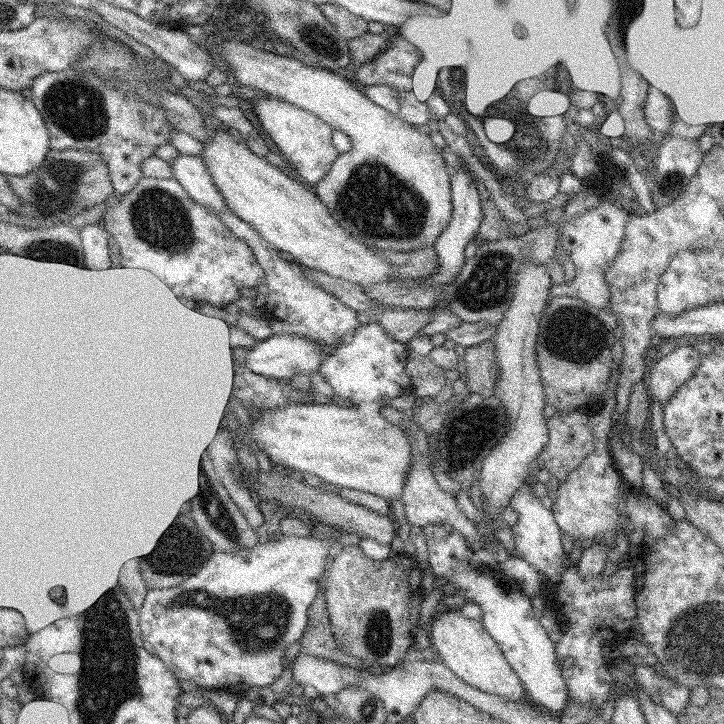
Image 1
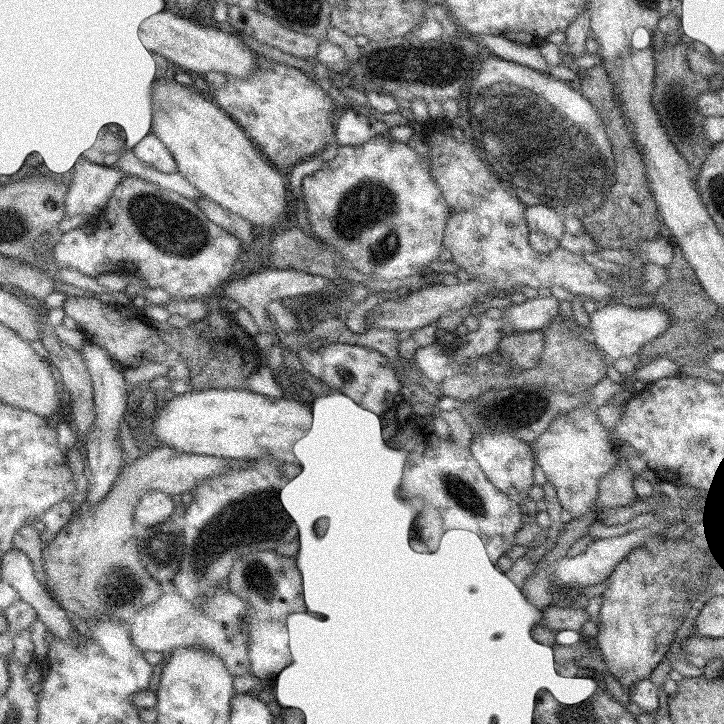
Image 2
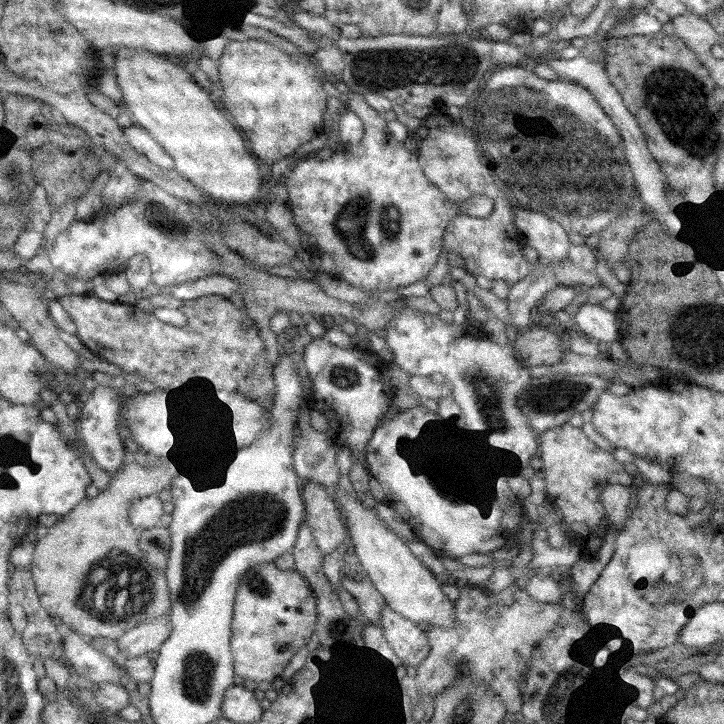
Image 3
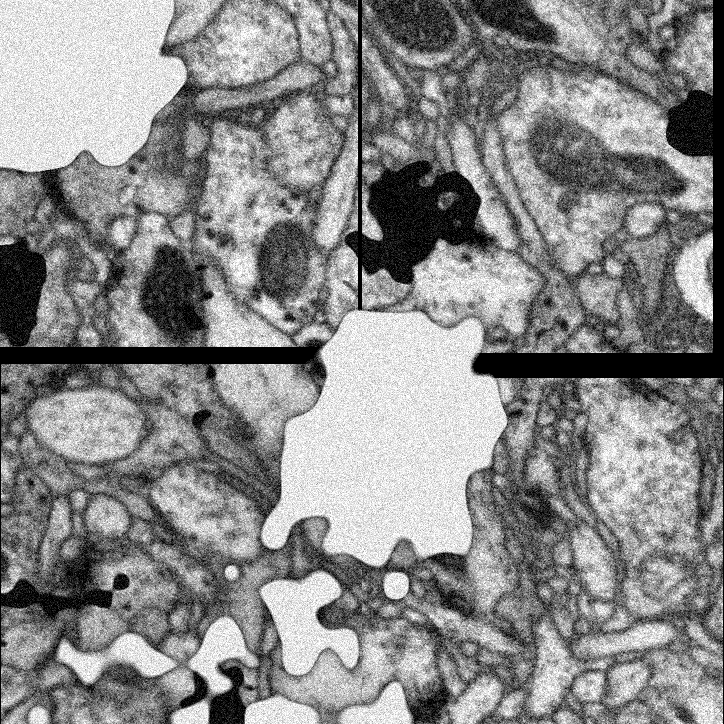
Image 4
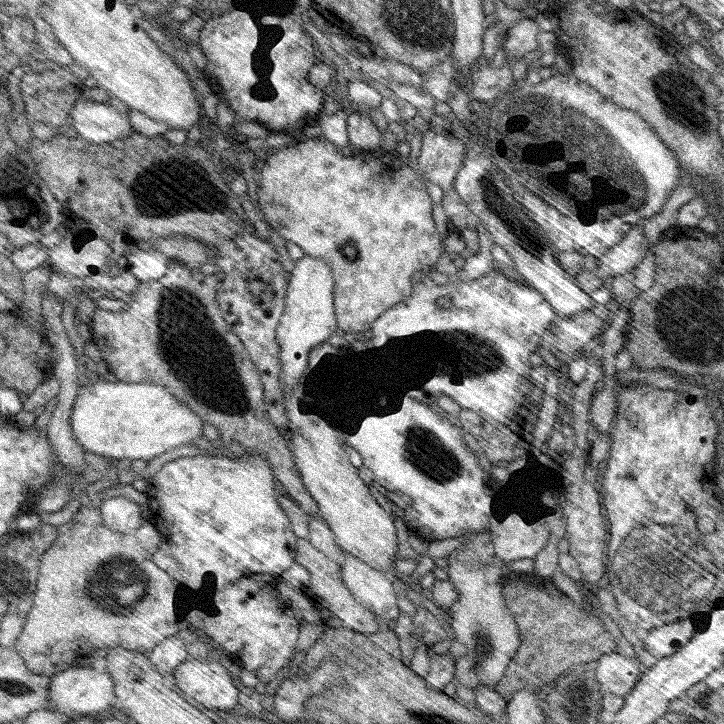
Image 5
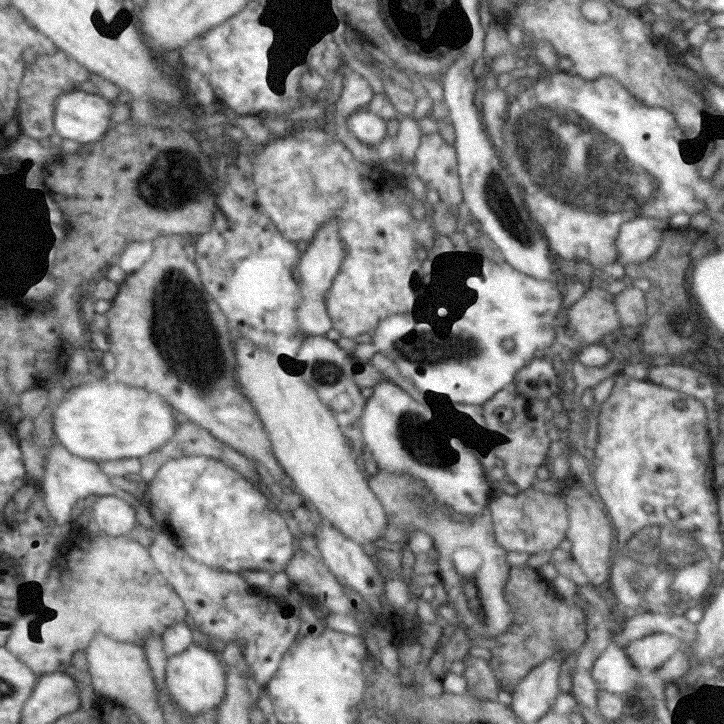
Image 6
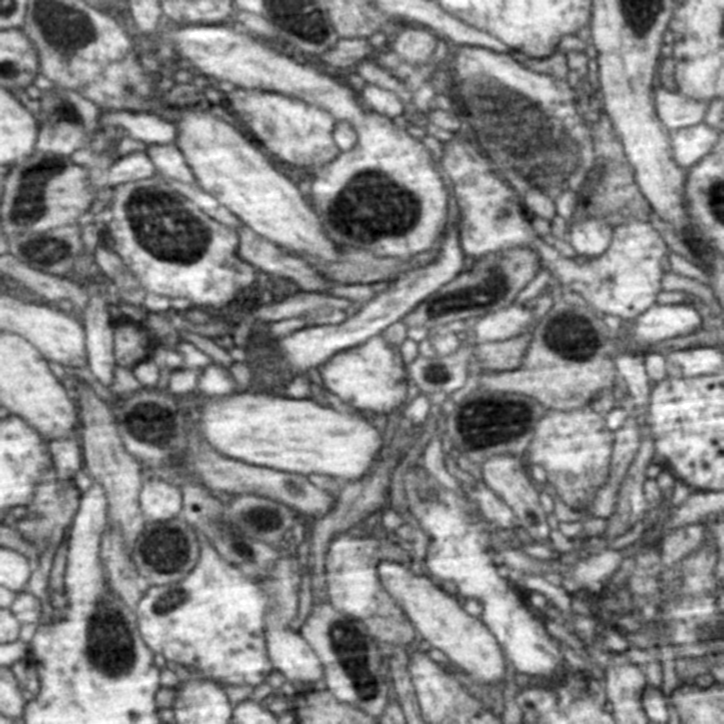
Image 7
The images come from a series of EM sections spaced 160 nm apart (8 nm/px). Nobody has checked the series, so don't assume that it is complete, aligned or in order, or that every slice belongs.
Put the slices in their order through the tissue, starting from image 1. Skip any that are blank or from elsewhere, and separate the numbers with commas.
1, 7, 2, 3, 5, 6, 4

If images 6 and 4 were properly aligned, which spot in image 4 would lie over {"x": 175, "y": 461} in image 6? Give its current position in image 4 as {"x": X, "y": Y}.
{"x": 175, "y": 463}

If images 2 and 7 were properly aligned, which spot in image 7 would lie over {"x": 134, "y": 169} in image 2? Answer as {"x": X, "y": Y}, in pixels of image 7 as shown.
{"x": 134, "y": 169}

